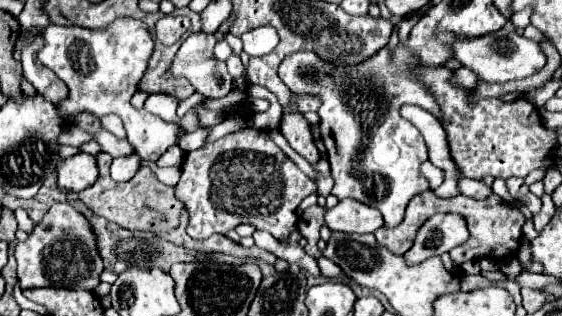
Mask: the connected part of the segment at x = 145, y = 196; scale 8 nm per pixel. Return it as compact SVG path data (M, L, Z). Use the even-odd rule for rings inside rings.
M101 152L97 156L97 166L99 166L99 180L91 186L85 188L83 192L79 192L79 198L99 216L119 224L121 228L127 230L147 230L153 232L177 246L185 246L185 248L193 248L197 252L221 252L221 254L229 254L229 256L237 256L237 258L257 258L263 262L271 264L271 254L267 250L261 250L257 246L253 248L243 248L241 244L229 240L223 234L213 234L207 240L193 240L185 228L189 224L189 212L185 212L185 204L181 204L181 200L177 200L175 196L175 186L167 186L161 184L155 174L151 172L151 168L139 168L137 174L127 180L127 182L115 182L109 176L109 166L111 166L111 156Z

